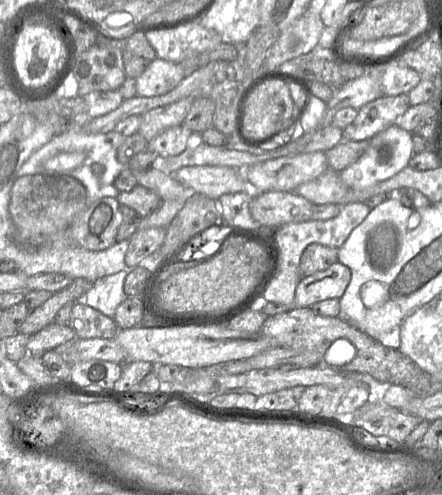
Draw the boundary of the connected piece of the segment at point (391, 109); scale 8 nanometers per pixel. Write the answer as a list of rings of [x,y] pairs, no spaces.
[[[407,94],[383,96],[358,109],[356,118],[343,130],[348,141],[370,140],[395,125],[409,107]]]

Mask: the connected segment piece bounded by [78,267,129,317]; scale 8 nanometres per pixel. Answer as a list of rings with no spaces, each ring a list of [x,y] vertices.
[[[126,267],[118,273],[96,279],[78,301],[113,317],[118,305],[127,298],[124,281],[128,270]]]

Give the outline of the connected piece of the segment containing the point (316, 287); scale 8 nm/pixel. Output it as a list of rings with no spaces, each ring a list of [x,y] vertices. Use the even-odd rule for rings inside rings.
[[[335,262],[326,270],[302,277],[295,290],[295,306],[310,307],[329,298],[340,299],[350,279],[350,268],[340,262]]]

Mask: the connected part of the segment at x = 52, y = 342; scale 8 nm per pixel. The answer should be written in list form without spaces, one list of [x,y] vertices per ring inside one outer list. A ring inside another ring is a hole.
[[[53,322],[35,334],[30,335],[27,344],[28,355],[41,356],[63,343],[76,339],[74,330],[69,325]]]

